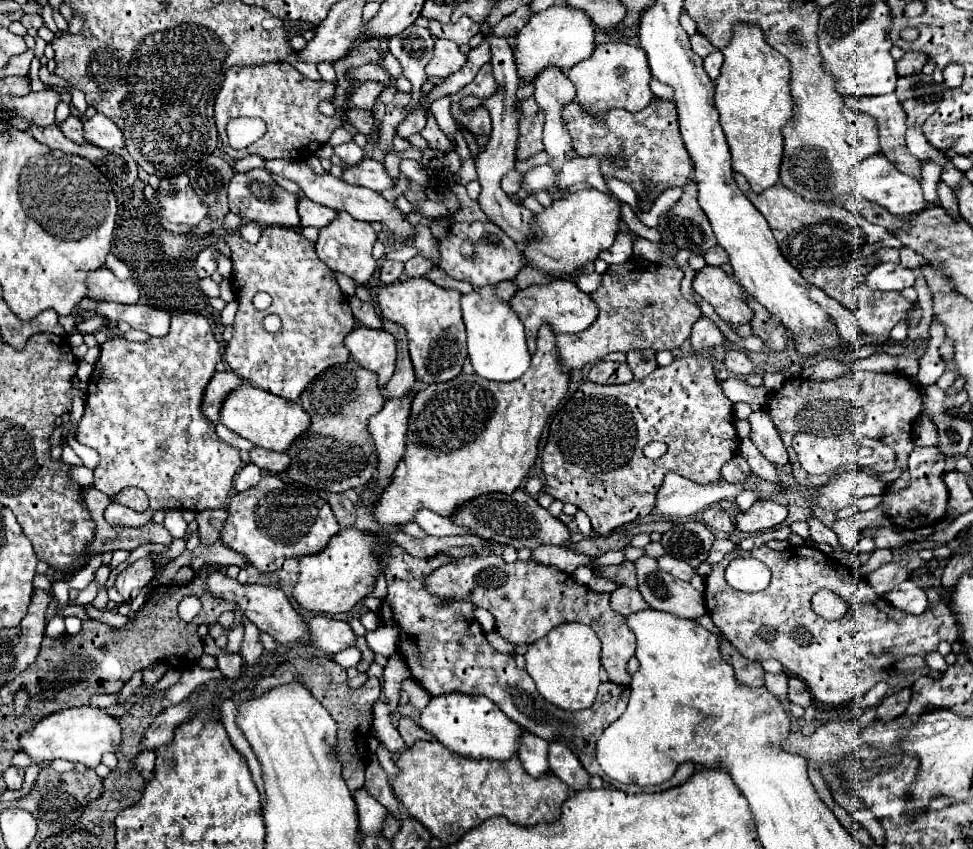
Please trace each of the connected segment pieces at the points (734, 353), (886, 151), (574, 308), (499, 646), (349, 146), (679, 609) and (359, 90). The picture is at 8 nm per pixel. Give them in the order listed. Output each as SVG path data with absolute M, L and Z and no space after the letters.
M729 350L725 354L725 360L723 362L725 362L727 370L733 376L749 376L755 370L753 364L751 364L751 360L743 352L739 352L739 350Z
M885 94L885 96L863 96L855 98L849 96L845 98L845 104L851 110L869 114L877 120L879 126L879 138L881 138L881 150L887 160L891 160L899 172L913 176L915 180L921 182L921 162L909 154L905 146L905 110L901 108L899 100L895 94Z
M553 280L547 286L529 286L525 290L519 290L513 300L509 302L515 312L519 314L519 318L525 324L527 330L527 344L529 344L529 352L535 352L535 340L537 340L537 332L543 324L549 324L549 328L555 334L575 334L575 332L583 332L591 326L591 322L597 318L597 306L595 302L589 298L589 294L581 292L577 288L575 282L571 280Z
M489 632L487 634L487 642L497 650L497 652L503 652L503 654L513 654L513 644L509 644L505 638L501 638L497 632Z
M347 142L347 144L341 144L335 148L335 154L347 164L347 166L353 166L357 162L363 160L363 150L355 144L355 142Z
M641 556L635 562L639 592L653 610L663 610L681 618L695 620L705 614L705 598L689 582L667 572L659 572L655 558Z
M363 82L361 86L355 88L355 92L351 96L351 104L361 110L371 110L377 96L381 94L381 90L383 90L383 84L379 84L379 82Z

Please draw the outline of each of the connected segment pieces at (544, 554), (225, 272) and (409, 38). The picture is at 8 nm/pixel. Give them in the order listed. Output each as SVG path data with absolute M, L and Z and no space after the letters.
M543 545L532 550L531 559L547 566L557 566L559 570L573 574L579 566L591 566L593 558L587 554L579 554L569 546Z
M217 254L217 272L219 272L223 278L231 278L233 266L231 266L231 260L229 260L225 254Z
M409 26L403 34L389 40L389 52L401 62L403 76L411 80L413 88L425 84L425 66L433 58L433 38L427 28Z

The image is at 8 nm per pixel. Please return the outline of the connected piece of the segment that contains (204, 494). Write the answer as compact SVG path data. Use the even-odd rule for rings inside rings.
M175 312L171 316L171 332L163 338L149 338L147 342L129 342L125 338L107 340L101 346L101 356L95 362L93 376L89 378L85 414L79 422L77 440L99 452L99 466L95 468L93 488L109 498L129 486L145 490L149 508L135 512L127 506L111 502L105 510L109 524L143 526L151 522L157 510L191 510L201 512L207 508L225 508L235 472L241 468L239 450L219 440L215 424L201 414L201 400L207 382L215 374L215 364L223 358L221 344L217 344L211 324L199 312Z

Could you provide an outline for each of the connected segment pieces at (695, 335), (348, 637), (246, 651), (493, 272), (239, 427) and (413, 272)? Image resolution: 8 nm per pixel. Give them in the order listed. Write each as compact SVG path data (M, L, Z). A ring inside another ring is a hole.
M701 316L695 324L693 324L693 332L691 332L691 344L695 350L703 350L703 348L713 348L713 346L721 346L725 342L725 336L719 332L719 328L715 326L715 322L707 316Z
M313 616L307 622L311 632L311 646L321 648L327 654L337 654L349 646L355 646L355 634L349 622L331 620L327 616Z
M243 618L243 628L245 628L245 636L243 636L243 644L241 644L241 656L245 662L255 664L263 654L263 644L259 640L261 632L247 618Z
M455 222L449 226L449 236L441 240L441 268L455 280L465 280L473 286L497 284L501 280L513 280L521 268L525 268L523 250L497 226L491 222ZM463 240L473 240L477 246L477 258L467 260L461 256Z
M241 384L239 388L235 388L225 396L221 404L221 424L237 432L239 436L251 440L255 446L275 450L275 452L285 452L289 444L309 428L311 420L299 402L289 402L261 388Z
M413 256L409 262L405 262L405 274L407 274L407 278L425 276L431 268L433 268L433 264L429 260L425 260L423 256Z

